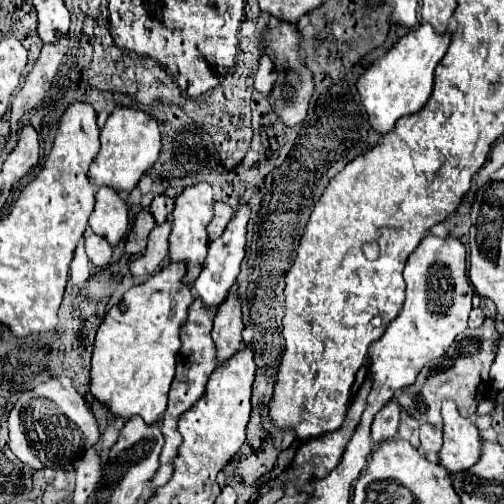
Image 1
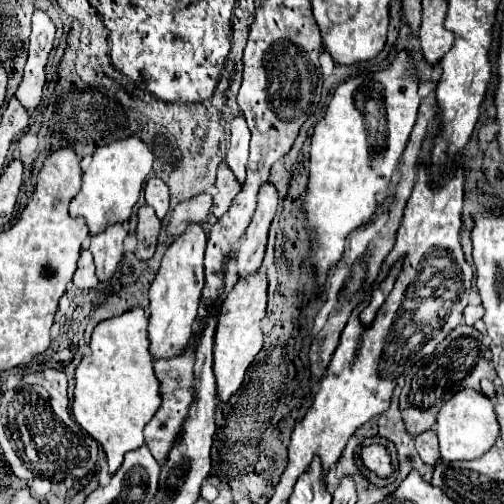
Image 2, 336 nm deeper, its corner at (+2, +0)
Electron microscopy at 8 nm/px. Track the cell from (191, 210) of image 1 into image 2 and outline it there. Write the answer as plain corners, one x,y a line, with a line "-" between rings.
192,223
188,229
172,241
166,249
160,269
150,287
150,351
156,359
176,357
188,347
192,337
192,325
198,315
200,291
204,287
204,249
206,249
206,231
202,223

